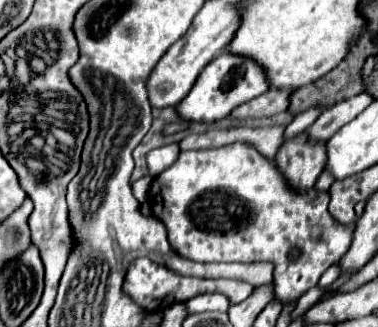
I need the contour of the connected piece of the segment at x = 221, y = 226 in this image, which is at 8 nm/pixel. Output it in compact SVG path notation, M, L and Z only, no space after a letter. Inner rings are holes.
M232 143L218 149L202 151L180 151L176 163L152 179L148 191L148 205L152 209L152 215L166 225L168 243L180 257L198 263L272 261L276 265L276 297L284 305L298 301L310 287L318 285L322 273L332 263L340 261L350 247L354 225L346 227L338 223L328 213L328 201L330 195L320 193L316 189L310 189L308 193L292 191L284 183L276 165L264 159L248 143ZM292 247L298 247L302 255L294 261L288 261L288 253Z

